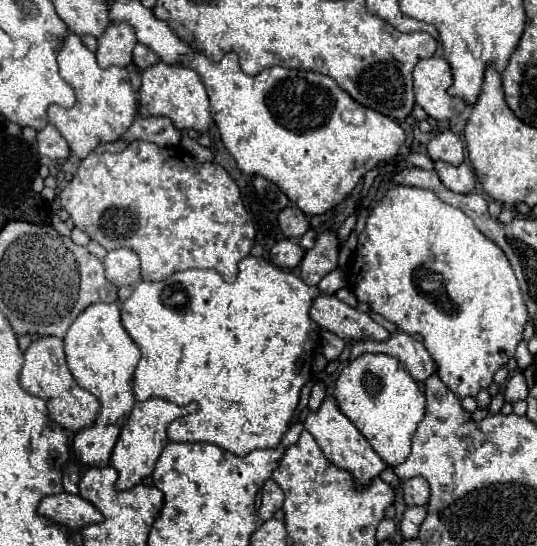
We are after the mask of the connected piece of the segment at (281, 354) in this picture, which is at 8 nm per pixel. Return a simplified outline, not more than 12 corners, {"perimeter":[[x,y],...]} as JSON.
{"perimeter":[[260,257],[142,281],[134,397],[240,457],[280,445],[320,295]]}

